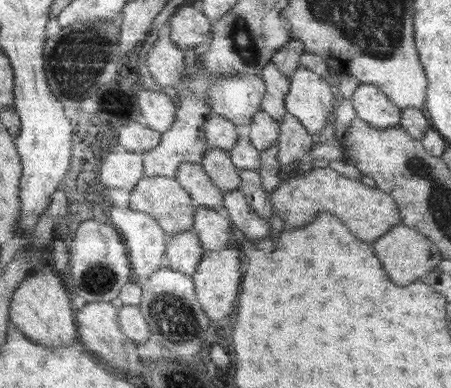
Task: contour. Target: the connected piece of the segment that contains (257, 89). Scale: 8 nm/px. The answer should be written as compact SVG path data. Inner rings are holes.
M235 72L227 77L212 77L208 88L212 113L221 115L234 125L250 125L253 115L261 109L265 93L259 75Z

